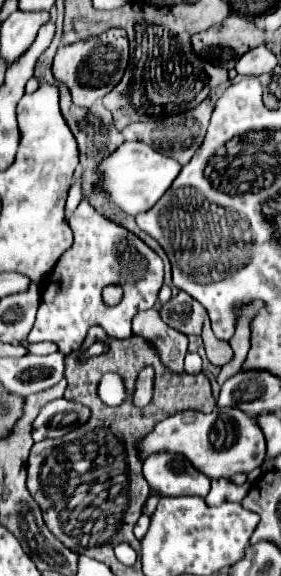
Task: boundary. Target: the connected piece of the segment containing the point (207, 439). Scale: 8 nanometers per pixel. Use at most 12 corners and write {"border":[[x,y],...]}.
{"border":[[239,408],[185,410],[137,442],[183,454],[209,478],[251,472],[265,436]]}

